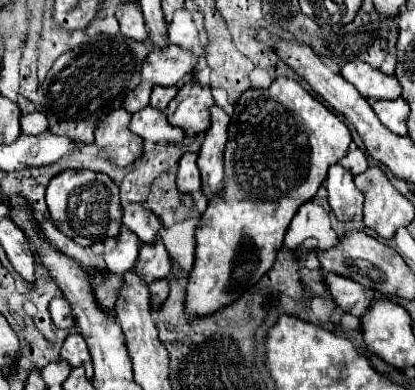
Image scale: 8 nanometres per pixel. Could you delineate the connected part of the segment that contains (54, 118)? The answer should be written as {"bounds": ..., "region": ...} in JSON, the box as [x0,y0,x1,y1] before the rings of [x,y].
{"bounds":[42,34,152,144],"region":[[[98,34],[88,38],[88,42],[64,52],[54,62],[42,84],[50,132],[80,140],[82,144],[92,144],[94,130],[100,120],[104,120],[108,112],[118,110],[124,98],[140,84],[140,68],[152,48],[152,40],[136,42],[124,40],[120,34]]]}

